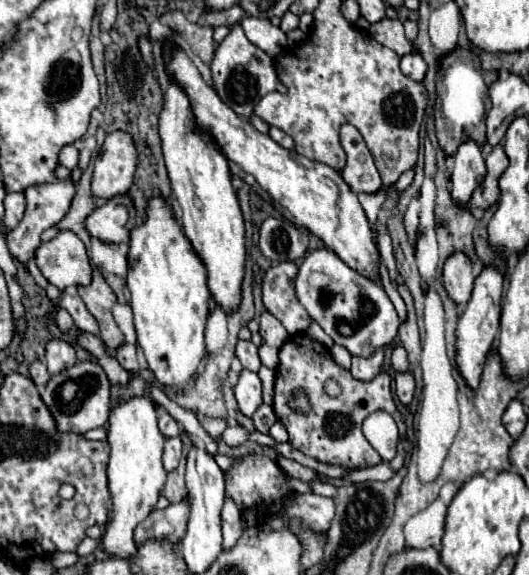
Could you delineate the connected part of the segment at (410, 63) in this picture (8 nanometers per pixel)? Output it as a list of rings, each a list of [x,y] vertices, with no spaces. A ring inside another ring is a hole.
[[[410,53],[410,55],[404,55],[404,57],[402,57],[400,69],[402,69],[402,73],[404,73],[406,77],[410,77],[410,79],[414,79],[414,81],[422,81],[424,75],[426,75],[428,65],[426,65],[426,61],[424,61],[420,55]]]

